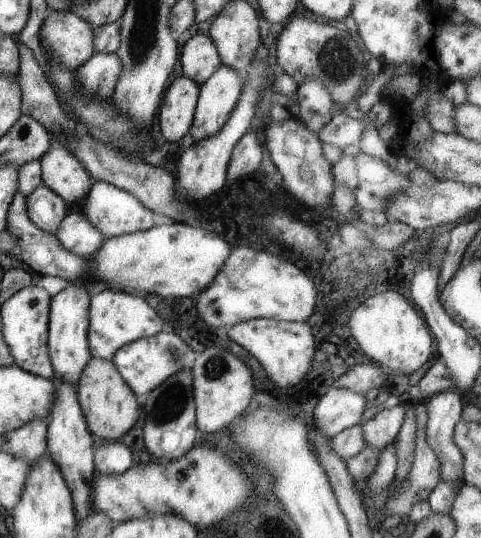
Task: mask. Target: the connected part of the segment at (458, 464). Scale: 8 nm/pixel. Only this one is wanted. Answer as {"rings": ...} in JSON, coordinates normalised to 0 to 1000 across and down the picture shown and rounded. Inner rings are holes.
{"rings":[[[915,727],[884,743],[886,749],[886,788],[881,790],[881,816],[888,827],[902,840],[906,855],[915,861],[915,892],[931,900],[948,900],[946,916],[956,916],[963,898],[963,848],[954,833],[944,825],[944,794],[958,779],[958,742],[954,732],[942,727]]]}

